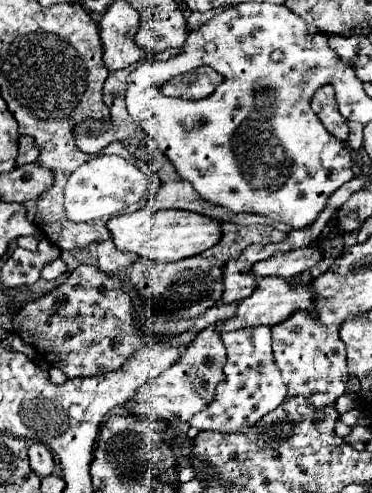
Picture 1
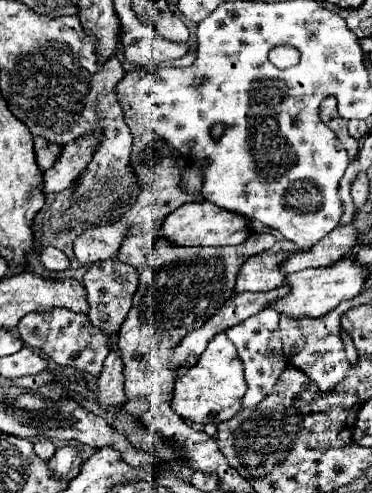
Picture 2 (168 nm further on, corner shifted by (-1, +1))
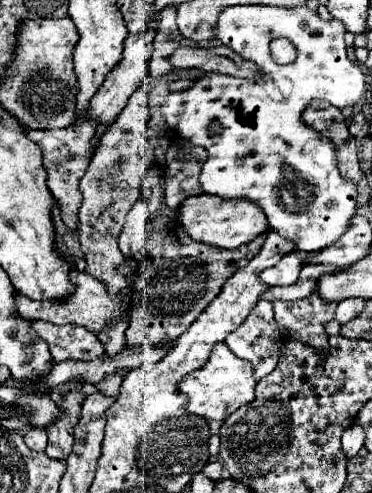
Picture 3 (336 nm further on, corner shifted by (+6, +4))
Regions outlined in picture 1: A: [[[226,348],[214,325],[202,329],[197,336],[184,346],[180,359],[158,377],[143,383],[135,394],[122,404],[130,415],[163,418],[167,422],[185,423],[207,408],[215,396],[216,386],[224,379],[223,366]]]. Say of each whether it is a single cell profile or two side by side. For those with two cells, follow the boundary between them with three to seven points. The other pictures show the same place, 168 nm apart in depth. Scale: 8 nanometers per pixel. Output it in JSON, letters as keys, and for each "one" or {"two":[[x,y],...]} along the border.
{"A":"one"}

